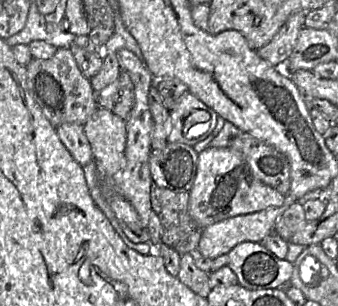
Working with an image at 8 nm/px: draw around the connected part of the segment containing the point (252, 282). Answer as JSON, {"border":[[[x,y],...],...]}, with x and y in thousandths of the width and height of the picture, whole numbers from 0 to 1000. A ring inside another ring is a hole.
{"border":[[[716,791],[675,837],[675,869],[698,895],[704,928],[737,948],[831,941],[858,925],[867,863],[822,843],[775,794]]]}

